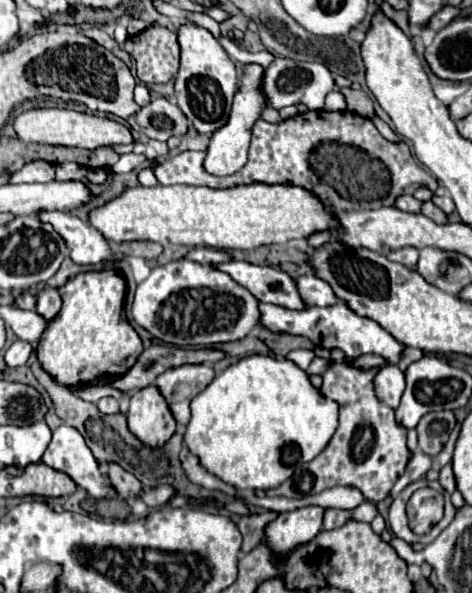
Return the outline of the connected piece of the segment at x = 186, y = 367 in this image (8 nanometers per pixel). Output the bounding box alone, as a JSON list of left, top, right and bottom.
[153,364,215,424]

